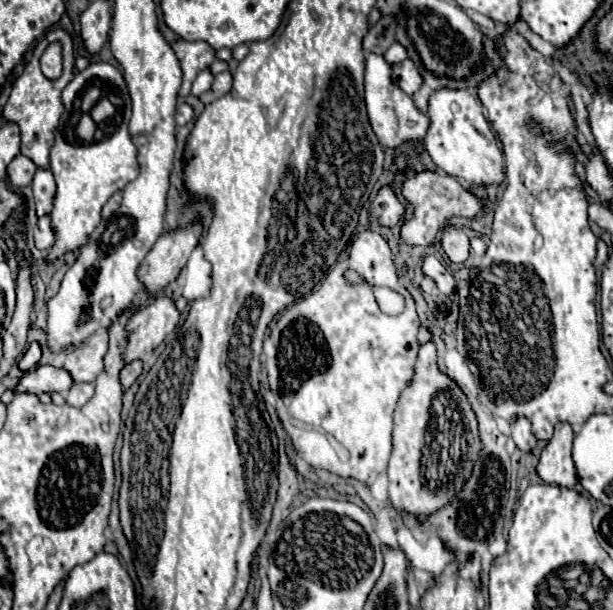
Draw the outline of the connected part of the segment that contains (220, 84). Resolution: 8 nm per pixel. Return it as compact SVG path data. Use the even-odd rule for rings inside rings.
M225 70L225 72L221 72L221 74L215 76L215 82L213 82L211 90L205 92L203 96L199 96L199 100L203 104L211 104L213 100L219 100L221 96L225 96L229 90L231 90L231 72Z

